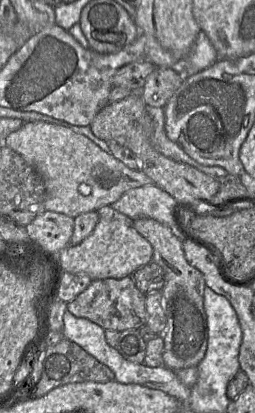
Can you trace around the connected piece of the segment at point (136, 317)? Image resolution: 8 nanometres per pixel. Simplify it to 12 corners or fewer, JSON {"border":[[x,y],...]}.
{"border":[[132,276],[92,280],[67,303],[76,317],[122,332],[146,324]]}

